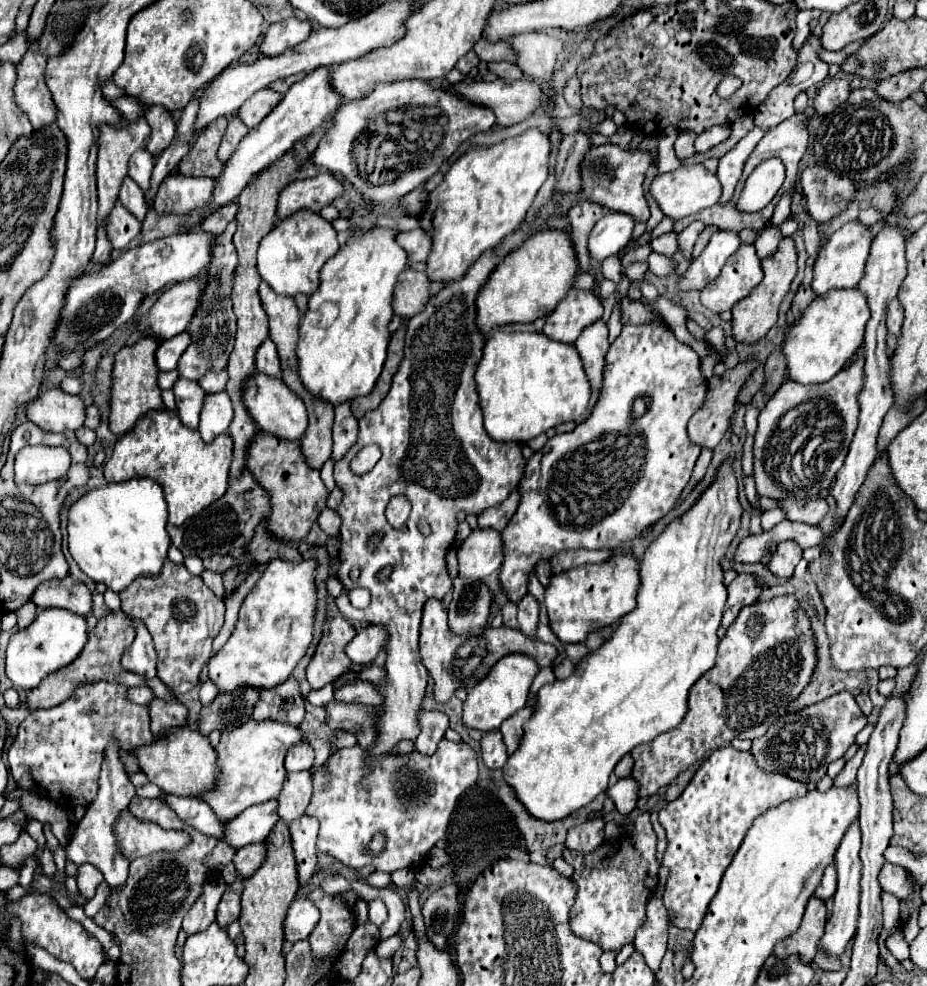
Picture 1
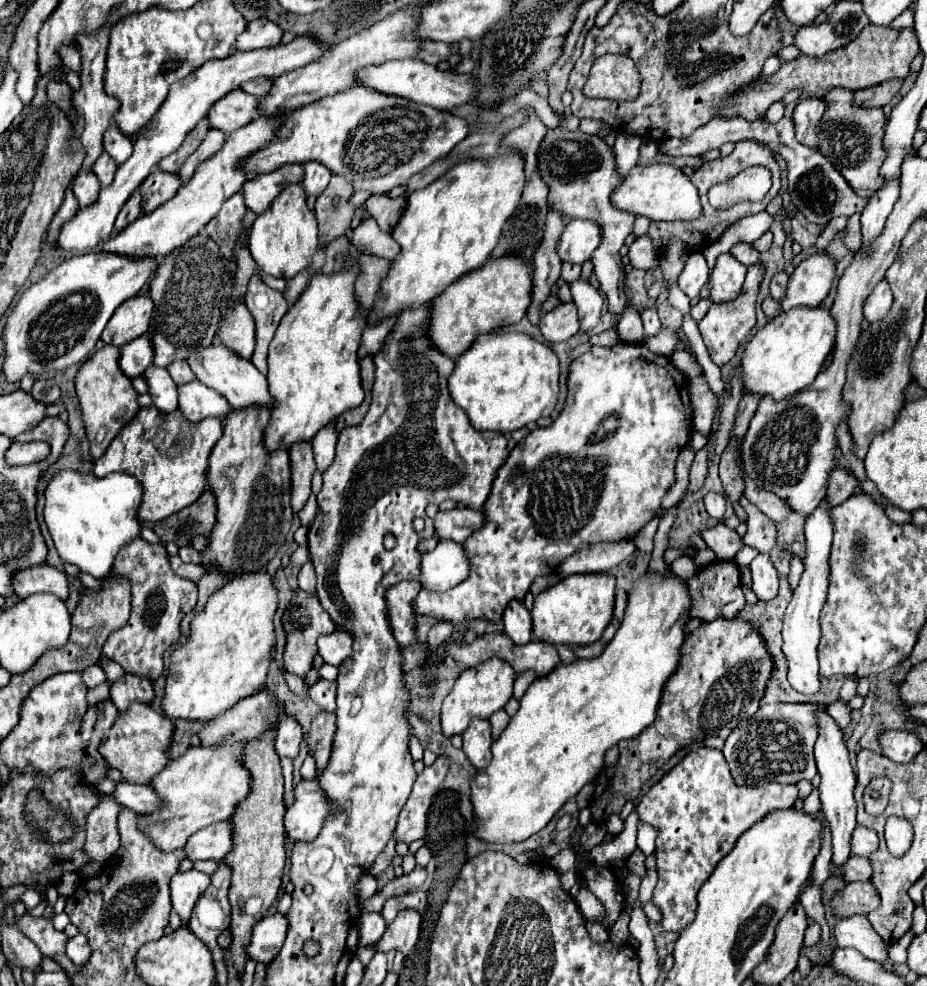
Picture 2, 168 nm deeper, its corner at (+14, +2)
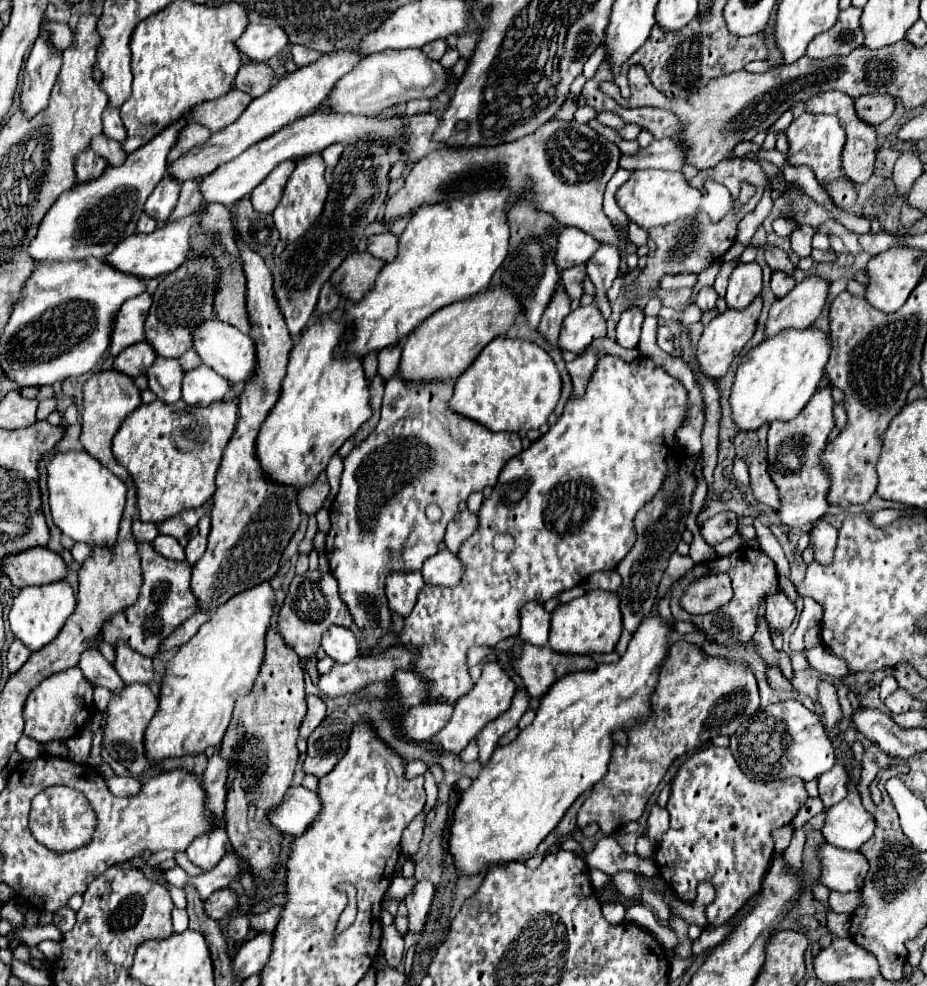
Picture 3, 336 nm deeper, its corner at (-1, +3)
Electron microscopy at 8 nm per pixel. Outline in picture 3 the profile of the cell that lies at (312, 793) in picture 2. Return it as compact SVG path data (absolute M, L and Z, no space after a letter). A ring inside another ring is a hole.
M291 786L283 800L269 810L271 826L283 834L301 836L311 824L311 818L319 814L319 796L303 786Z

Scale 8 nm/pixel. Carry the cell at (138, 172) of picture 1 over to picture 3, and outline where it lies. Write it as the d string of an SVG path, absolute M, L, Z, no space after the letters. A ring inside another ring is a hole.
M109 106L105 108L105 112L103 112L103 132L117 142L121 142L125 138L125 128L123 128L123 122L119 118L119 108L109 108Z

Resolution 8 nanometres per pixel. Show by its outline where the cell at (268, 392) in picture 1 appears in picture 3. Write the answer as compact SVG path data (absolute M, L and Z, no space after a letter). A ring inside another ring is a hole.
M219 318L205 320L193 330L193 348L207 366L215 368L215 372L219 372L225 380L229 380L235 386L245 384L245 380L249 380L255 372L255 344L253 344L253 340L247 334L243 334L241 330L233 328L231 324L221 322Z

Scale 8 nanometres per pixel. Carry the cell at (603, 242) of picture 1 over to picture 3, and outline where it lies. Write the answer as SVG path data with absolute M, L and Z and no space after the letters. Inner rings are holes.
M563 228L563 232L557 236L555 266L565 270L583 264L597 252L597 248L599 242L593 236L587 236L577 228Z

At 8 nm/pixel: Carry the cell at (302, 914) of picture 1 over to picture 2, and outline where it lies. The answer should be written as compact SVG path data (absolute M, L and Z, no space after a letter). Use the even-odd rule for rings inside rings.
M270 913L252 929L252 941L248 947L248 957L260 963L272 961L284 945L288 933L288 921L282 913Z

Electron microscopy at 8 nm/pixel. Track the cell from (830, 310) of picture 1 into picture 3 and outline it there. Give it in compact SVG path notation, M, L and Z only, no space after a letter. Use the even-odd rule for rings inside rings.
M817 328L779 332L747 352L731 386L731 418L739 432L753 432L775 420L793 420L815 394L831 352L831 340Z

